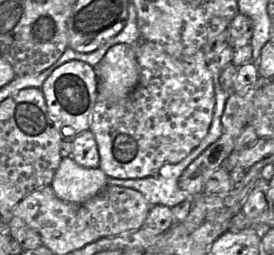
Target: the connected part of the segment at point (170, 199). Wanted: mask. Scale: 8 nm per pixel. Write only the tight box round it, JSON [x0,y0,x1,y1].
[108,61,230,208]

